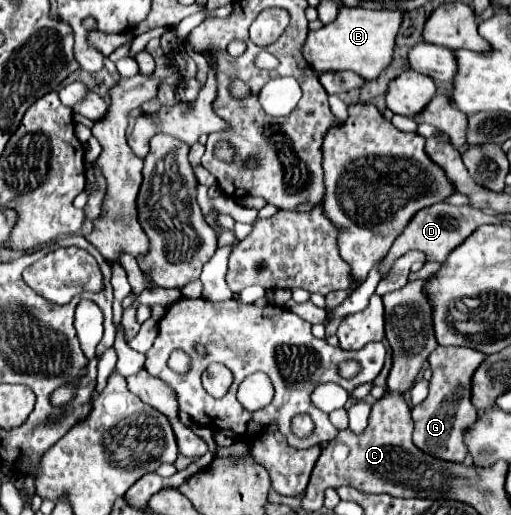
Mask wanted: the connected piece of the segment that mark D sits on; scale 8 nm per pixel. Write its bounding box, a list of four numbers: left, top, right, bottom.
[381,203,495,275]

